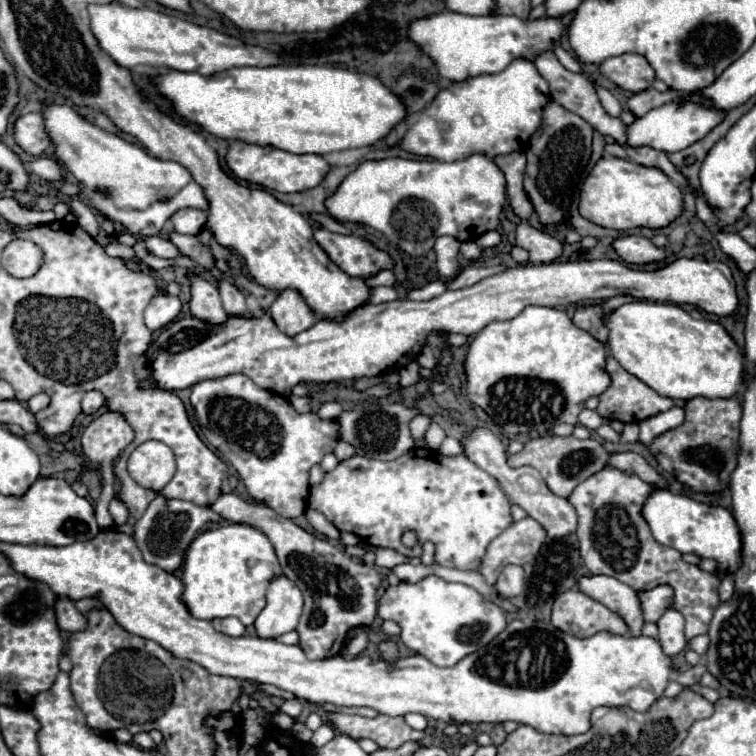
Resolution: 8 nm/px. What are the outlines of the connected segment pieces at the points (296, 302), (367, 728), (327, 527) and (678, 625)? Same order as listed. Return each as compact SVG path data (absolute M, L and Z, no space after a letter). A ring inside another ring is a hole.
M296 290L280 292L276 302L270 306L270 316L276 322L278 330L288 336L296 336L318 322L314 312Z
M326 712L328 720L346 736L354 740L372 738L382 748L400 748L402 742L418 740L424 736L430 736L432 730L412 730L404 718L392 718L392 716L376 716L376 718L362 718L362 716L350 716L344 712Z
M308 508L308 510L306 510L306 518L308 518L308 522L312 524L312 528L314 528L316 532L320 532L320 534L324 534L324 536L328 536L328 538L334 538L334 540L340 538L340 530L336 530L336 526L332 526L332 522L328 522L328 520L324 518L324 514L320 514L318 510Z
M666 610L664 616L658 620L660 630L660 644L664 654L676 656L686 648L686 636L684 636L684 616L678 610Z

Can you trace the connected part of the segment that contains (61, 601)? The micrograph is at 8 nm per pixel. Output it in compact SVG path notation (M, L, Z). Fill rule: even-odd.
M58 598L56 600L56 622L60 630L66 632L78 632L86 628L86 618L74 608L74 602L68 598Z

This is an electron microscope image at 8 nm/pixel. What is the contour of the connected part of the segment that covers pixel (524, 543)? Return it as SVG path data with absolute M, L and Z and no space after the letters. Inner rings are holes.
M524 518L520 522L512 522L488 544L486 554L480 560L480 574L484 576L486 584L492 586L496 582L496 570L500 574L500 570L508 564L524 566L526 562L534 560L544 538L546 532L536 520Z

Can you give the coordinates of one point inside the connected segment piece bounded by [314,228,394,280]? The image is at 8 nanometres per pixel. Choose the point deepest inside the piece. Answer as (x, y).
(358, 257)

